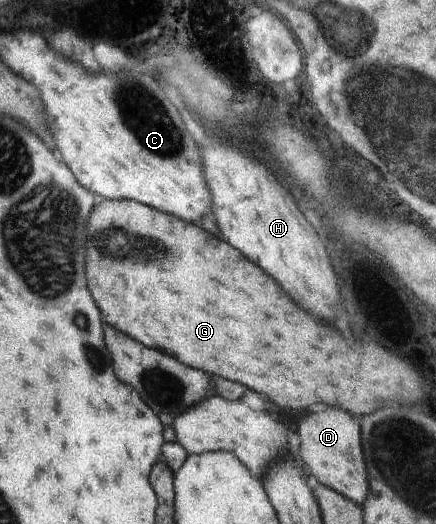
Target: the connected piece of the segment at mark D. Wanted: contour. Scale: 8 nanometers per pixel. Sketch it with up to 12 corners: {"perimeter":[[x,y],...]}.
{"perimeter":[[338,408],[298,426],[318,482],[362,506],[360,422]]}

